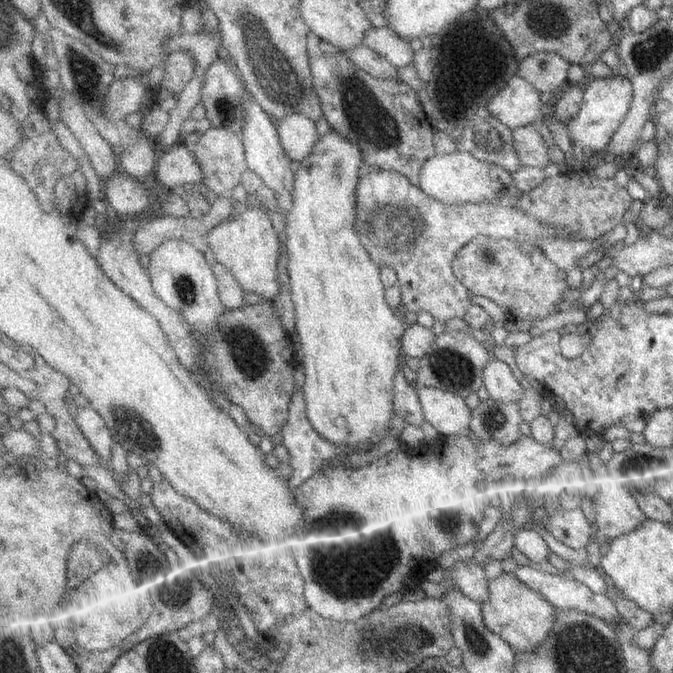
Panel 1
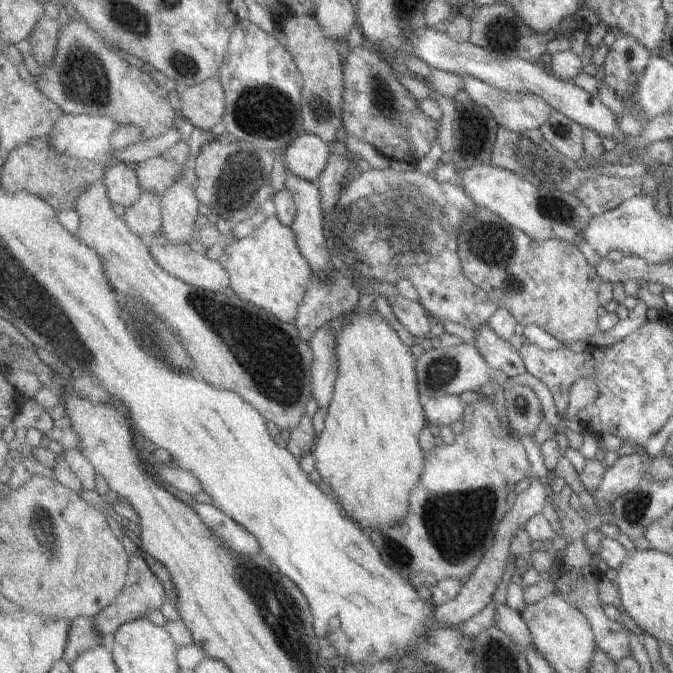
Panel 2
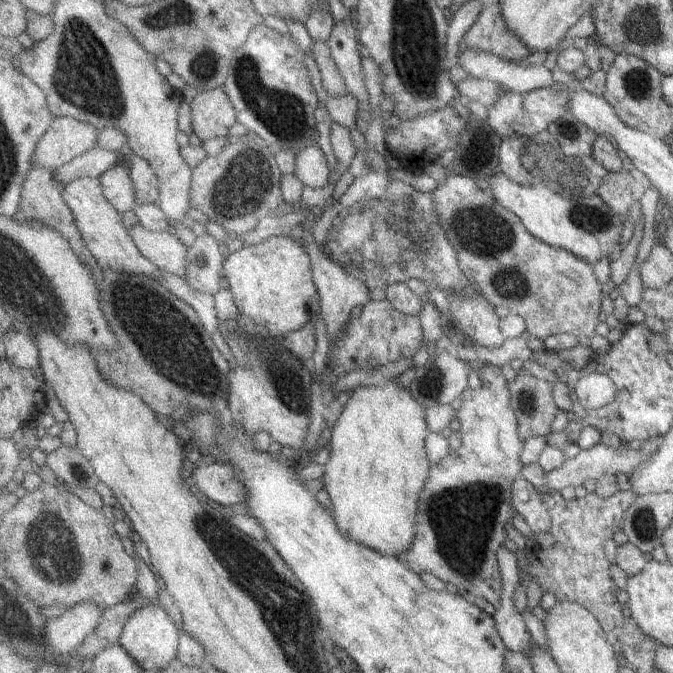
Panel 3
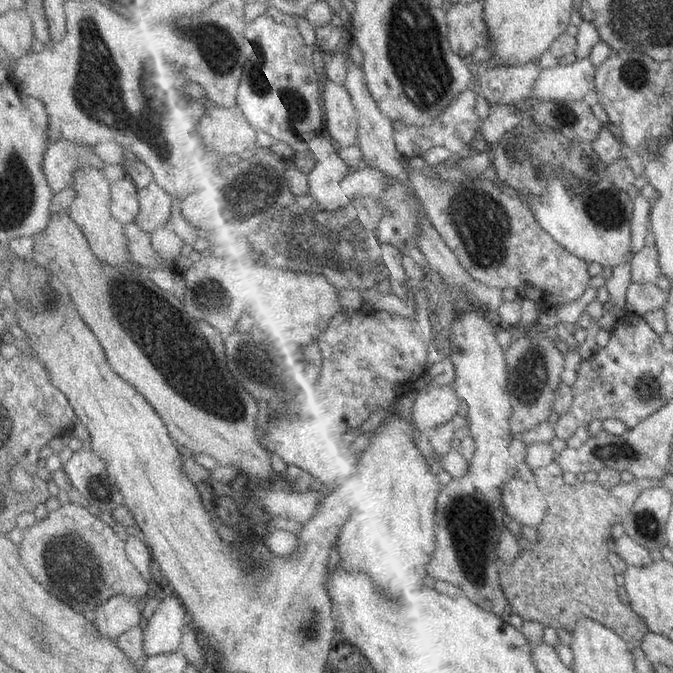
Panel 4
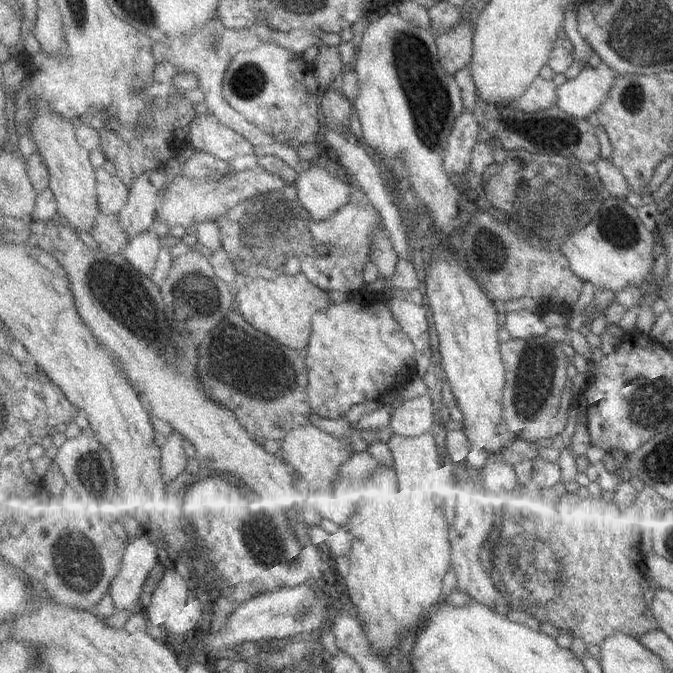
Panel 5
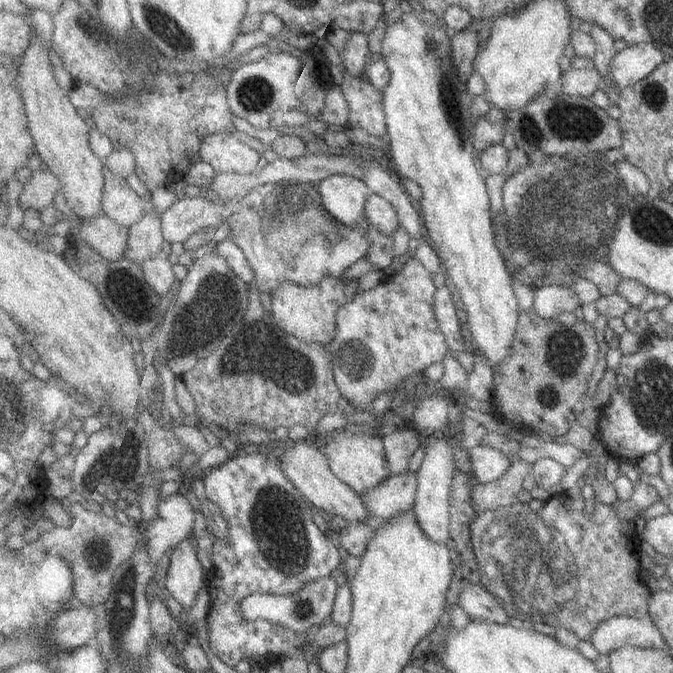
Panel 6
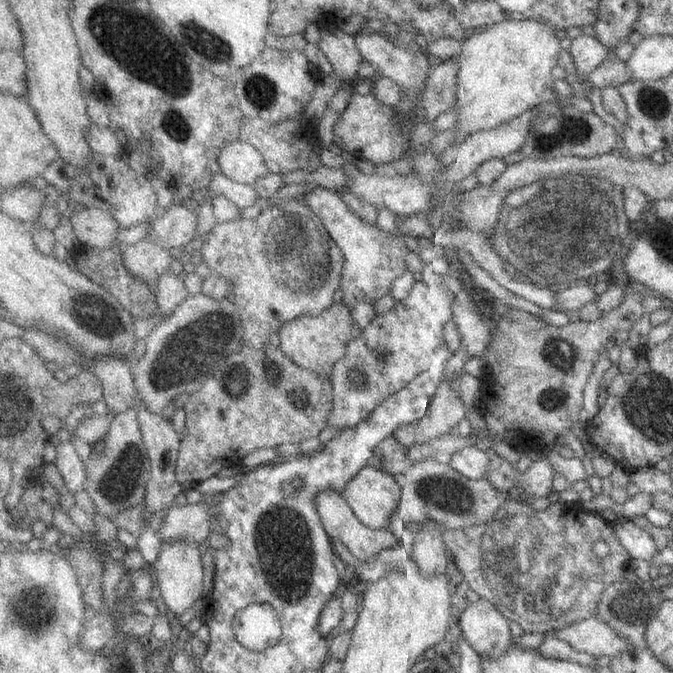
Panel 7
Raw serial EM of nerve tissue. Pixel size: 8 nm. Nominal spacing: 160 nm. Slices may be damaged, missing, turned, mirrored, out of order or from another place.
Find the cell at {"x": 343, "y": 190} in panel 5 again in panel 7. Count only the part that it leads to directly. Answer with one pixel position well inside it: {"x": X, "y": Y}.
{"x": 374, "y": 260}

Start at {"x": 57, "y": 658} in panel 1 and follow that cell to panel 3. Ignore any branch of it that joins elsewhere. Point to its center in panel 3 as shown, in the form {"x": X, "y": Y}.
{"x": 115, "y": 666}

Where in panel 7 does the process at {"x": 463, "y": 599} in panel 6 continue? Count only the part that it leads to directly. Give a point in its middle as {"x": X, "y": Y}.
{"x": 483, "y": 627}

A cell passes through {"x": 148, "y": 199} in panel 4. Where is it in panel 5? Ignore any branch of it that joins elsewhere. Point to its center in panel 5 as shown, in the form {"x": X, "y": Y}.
{"x": 141, "y": 214}

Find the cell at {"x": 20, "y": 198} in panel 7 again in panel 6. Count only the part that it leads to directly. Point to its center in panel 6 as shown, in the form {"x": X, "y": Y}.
{"x": 39, "y": 193}

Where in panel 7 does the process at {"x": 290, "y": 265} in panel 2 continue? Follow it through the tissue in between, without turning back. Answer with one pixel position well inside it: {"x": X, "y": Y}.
{"x": 317, "y": 343}

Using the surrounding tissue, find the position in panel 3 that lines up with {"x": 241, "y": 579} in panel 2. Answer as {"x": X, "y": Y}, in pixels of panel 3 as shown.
{"x": 241, "y": 579}

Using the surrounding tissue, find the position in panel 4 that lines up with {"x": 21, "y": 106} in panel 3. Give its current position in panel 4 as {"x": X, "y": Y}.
{"x": 29, "y": 119}

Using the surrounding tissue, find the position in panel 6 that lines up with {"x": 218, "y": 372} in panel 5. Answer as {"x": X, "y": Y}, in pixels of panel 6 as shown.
{"x": 236, "y": 359}

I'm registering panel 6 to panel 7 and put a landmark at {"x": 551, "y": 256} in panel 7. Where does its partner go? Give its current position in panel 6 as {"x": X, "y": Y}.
{"x": 556, "y": 254}

